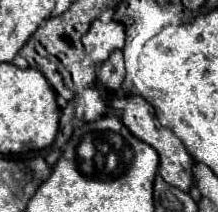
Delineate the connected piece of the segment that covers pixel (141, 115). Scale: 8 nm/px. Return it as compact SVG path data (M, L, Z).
M111 94L109 96L109 104L113 110L121 110L121 122L125 124L125 128L135 136L139 138L141 142L149 144L151 148L155 148L155 152L159 154L159 174L161 178L171 184L171 186L177 186L179 190L183 192L189 192L191 184L193 184L193 174L191 174L191 166L199 160L191 158L189 152L185 150L183 142L173 134L173 130L165 128L159 124L157 120L157 114L155 114L155 108L141 96L117 96L117 94Z

